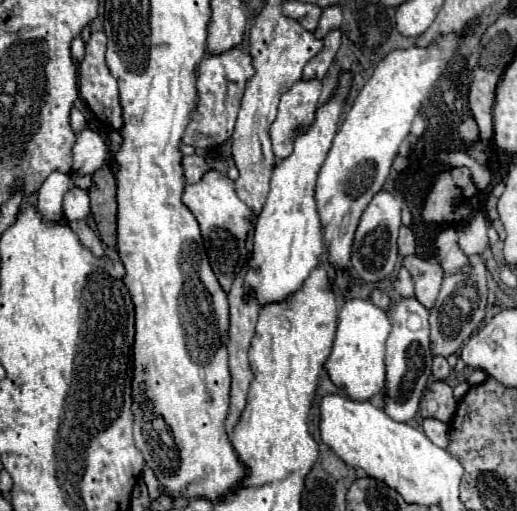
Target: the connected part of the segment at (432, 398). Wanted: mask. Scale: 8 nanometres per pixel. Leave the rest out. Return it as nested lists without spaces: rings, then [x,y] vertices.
[[[432,382],[426,388],[424,398],[420,400],[420,414],[424,418],[436,418],[444,424],[452,420],[456,412],[456,400],[452,396],[452,388],[446,382]]]

